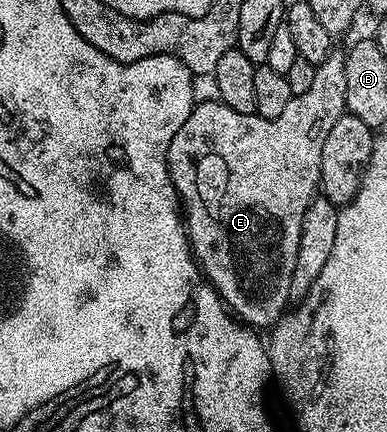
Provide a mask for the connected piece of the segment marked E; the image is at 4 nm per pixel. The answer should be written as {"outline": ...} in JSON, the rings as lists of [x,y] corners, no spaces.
{"outline":[[[335,49],[316,66],[309,89],[293,95],[279,117],[267,120],[257,114],[237,113],[237,109],[229,109],[218,101],[199,101],[185,125],[181,125],[171,139],[167,168],[185,208],[191,252],[207,282],[228,308],[252,329],[274,327],[288,308],[287,295],[291,291],[297,245],[301,241],[301,221],[321,187],[321,149],[325,146],[325,137],[329,137],[329,129],[337,125],[346,111],[345,55],[342,50]]]}

